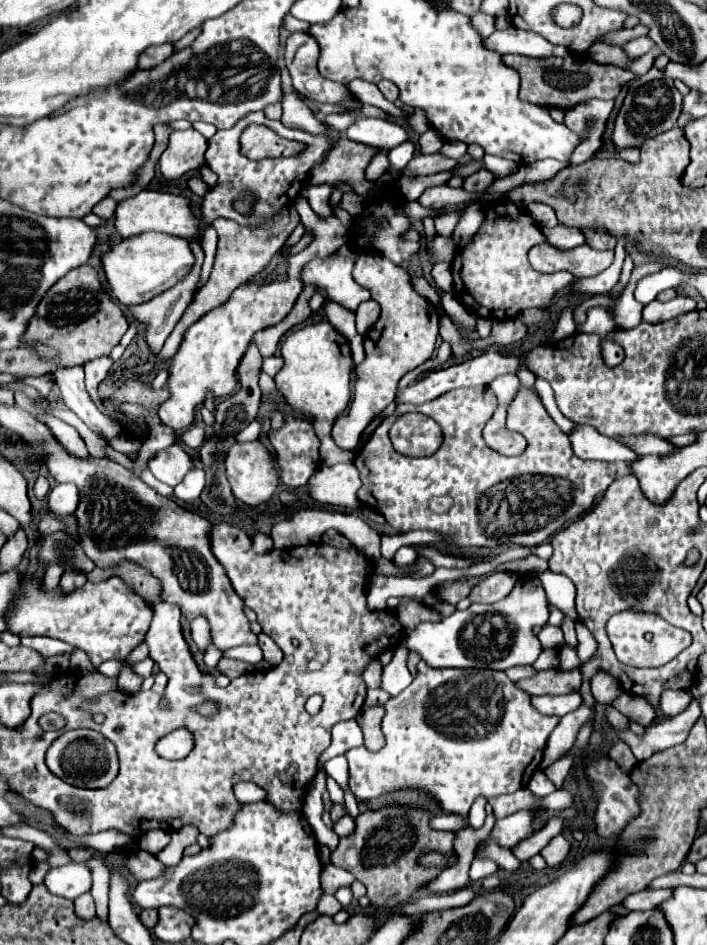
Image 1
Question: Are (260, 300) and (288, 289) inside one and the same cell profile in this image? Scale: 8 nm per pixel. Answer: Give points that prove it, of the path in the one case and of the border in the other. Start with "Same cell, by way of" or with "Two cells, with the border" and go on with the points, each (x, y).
Same cell, by way of (274, 296)

